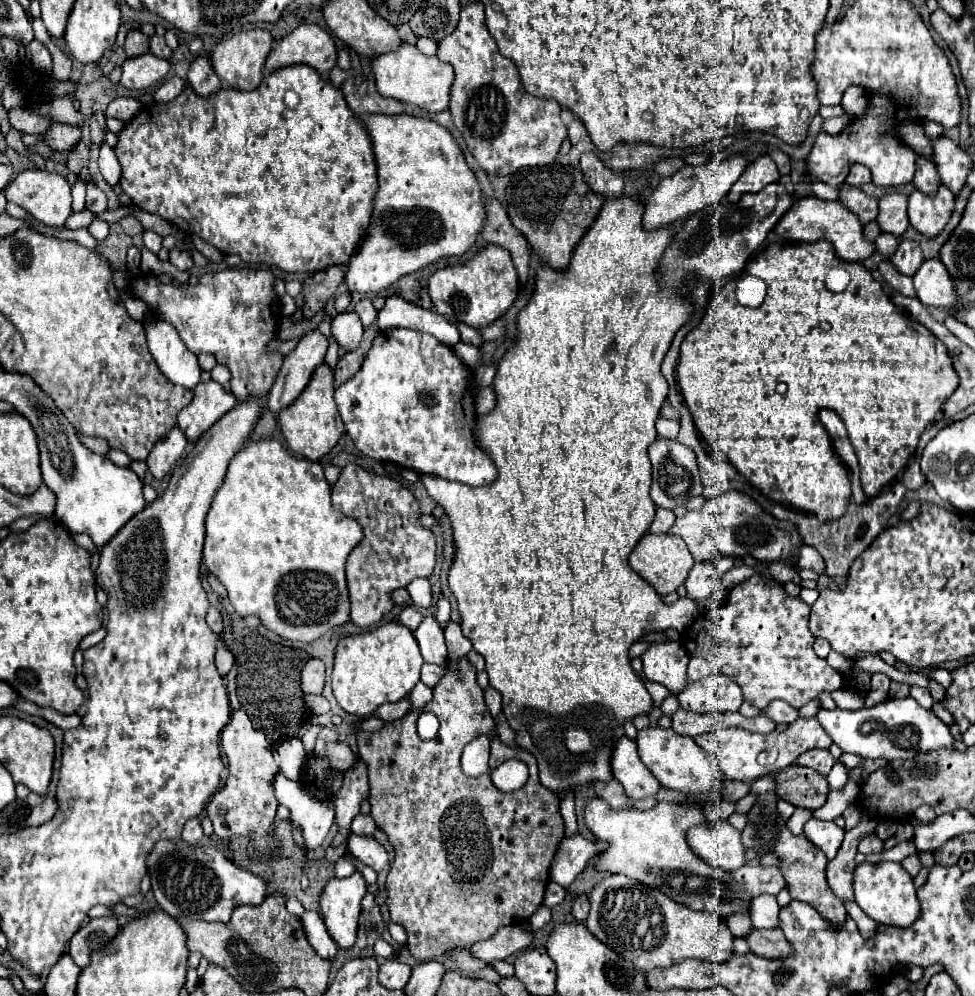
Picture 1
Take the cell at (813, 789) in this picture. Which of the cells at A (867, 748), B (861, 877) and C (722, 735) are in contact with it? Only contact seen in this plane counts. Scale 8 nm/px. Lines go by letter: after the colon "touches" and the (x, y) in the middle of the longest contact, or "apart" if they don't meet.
A: apart
B: apart
C: touches (783, 768)

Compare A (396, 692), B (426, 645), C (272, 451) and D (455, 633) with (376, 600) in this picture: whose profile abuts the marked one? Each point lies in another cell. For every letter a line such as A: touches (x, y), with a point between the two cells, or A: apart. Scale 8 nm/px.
A: touches (372, 627)
B: apart
C: touches (351, 550)
D: apart

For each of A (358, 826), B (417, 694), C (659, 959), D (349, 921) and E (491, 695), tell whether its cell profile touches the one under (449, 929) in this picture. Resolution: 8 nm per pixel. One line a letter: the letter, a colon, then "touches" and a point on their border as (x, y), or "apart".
A: touches (373, 820)
B: touches (429, 700)
C: apart
D: apart
E: touches (485, 705)

